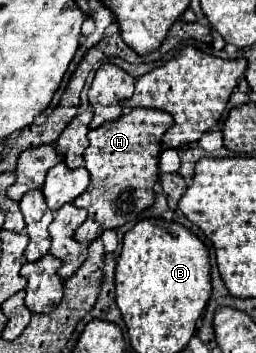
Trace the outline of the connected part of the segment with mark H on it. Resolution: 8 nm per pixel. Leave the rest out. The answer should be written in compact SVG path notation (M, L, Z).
M133 108L115 122L107 122L89 130L89 148L85 150L85 168L91 174L91 184L73 202L79 208L87 208L89 216L83 226L75 230L75 240L89 244L105 230L119 228L125 222L135 220L155 200L153 186L159 176L161 138L173 126L173 116L163 110Z

